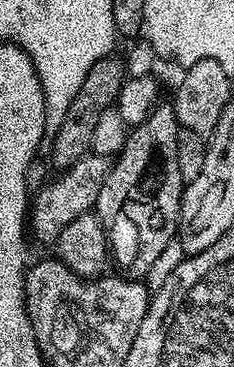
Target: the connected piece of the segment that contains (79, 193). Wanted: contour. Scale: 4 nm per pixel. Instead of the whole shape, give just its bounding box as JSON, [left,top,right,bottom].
[30,153,110,245]

